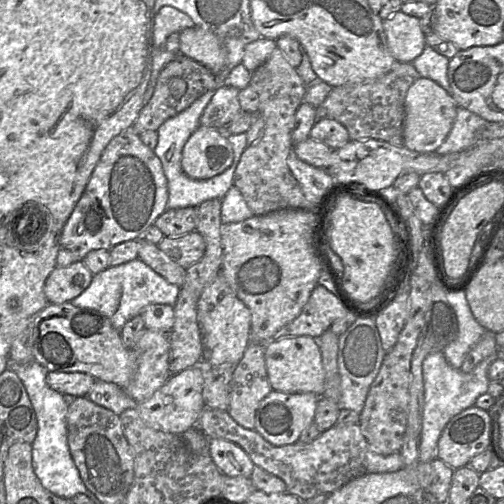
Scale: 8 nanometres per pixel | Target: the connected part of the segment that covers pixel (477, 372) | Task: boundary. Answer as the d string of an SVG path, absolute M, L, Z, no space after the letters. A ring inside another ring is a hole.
M443 352L429 354L422 363L424 384L424 408L422 428L418 440L419 461L427 463L437 457L438 439L446 424L461 411L475 405L476 399L487 393L489 378L488 369L498 357L494 353L482 360L471 372L464 373L460 368L452 367L445 359Z

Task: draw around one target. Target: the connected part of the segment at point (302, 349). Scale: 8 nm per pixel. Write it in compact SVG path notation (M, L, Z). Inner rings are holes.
M310 336L285 337L264 345L265 366L271 388L284 393L310 392L322 396L324 369L318 340Z

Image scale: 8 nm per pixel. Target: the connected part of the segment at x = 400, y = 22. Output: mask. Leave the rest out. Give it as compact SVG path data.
M400 10L383 20L383 31L388 48L397 62L412 63L426 46L419 18Z

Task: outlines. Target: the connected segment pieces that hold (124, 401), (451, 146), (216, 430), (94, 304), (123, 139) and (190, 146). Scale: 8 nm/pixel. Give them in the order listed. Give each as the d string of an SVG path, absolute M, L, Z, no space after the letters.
M96 380L87 396L92 402L113 411L118 416L125 410L137 409L138 404L119 385Z
M459 107L454 124L436 154L445 155L469 149L480 140L481 130L489 122L468 109Z
M205 408L198 420L198 427L210 439L226 439L238 444L256 466L282 479L288 493L295 495L301 501L319 494L329 495L357 477L371 473L394 472L404 466L400 452L390 455L374 452L357 423L334 425L321 431L310 443L297 441L282 446L272 445L255 429L246 429L239 425L227 410Z
M137 258L93 275L89 287L71 301L77 308L97 312L108 318L112 325L120 331L132 318L150 304L167 304L174 306L178 299L180 287L169 283L151 267Z
M130 127L114 137L103 151L81 198L62 229L60 248L70 250L82 261L90 251L110 250L120 243L136 241L167 210L167 202L168 182L161 161Z
M200 125L183 148L182 169L192 179L206 180L227 170L233 159L227 135L220 129Z

